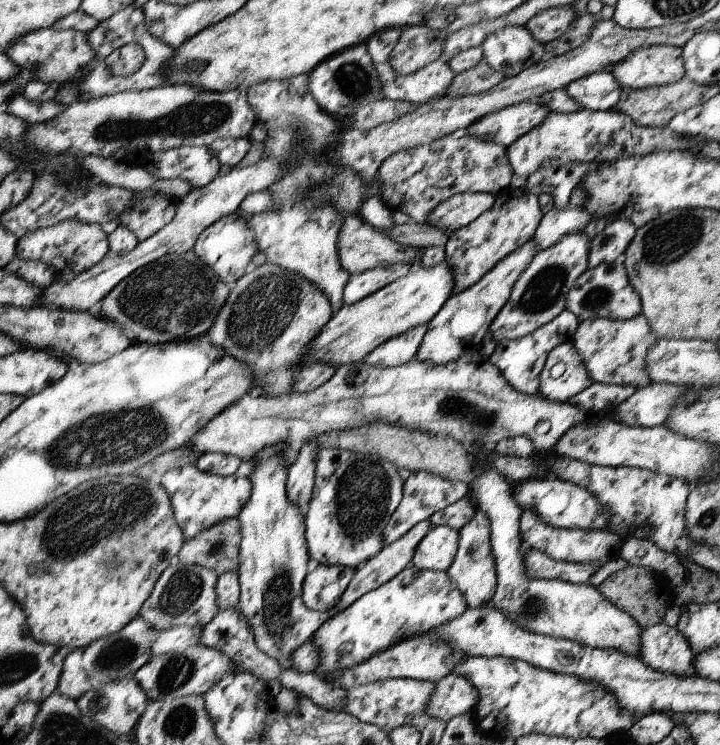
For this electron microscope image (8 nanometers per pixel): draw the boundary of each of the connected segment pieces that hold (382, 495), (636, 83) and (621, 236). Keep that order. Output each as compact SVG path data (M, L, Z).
M339 448L320 449L312 497L305 513L310 559L328 566L358 569L384 548L382 532L402 501L403 482L392 462Z
M670 44L640 48L610 66L609 71L620 88L630 90L675 84L685 77L682 50Z
M616 218L610 221L598 234L592 238L588 254L588 269L596 268L603 263L612 263L622 259L628 244L636 235L635 227L630 220Z

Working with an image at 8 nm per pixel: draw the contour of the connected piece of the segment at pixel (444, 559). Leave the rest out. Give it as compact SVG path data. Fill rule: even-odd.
M438 525L418 544L412 565L419 570L448 571L459 548L459 531L450 526Z

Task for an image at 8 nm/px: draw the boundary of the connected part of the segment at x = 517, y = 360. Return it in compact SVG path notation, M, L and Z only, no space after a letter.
M565 309L554 320L540 326L540 328L523 338L500 340L492 356L487 358L488 362L498 368L504 379L511 385L511 388L516 388L518 392L528 394L528 396L536 396L536 394L539 394L540 374L550 350L558 344L563 344L564 341L572 342L578 326L578 318Z

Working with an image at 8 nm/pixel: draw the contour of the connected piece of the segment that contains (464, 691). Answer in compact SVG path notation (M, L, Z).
M450 674L436 682L436 688L426 704L426 714L436 720L450 721L458 714L471 713L478 704L478 692L464 676Z

